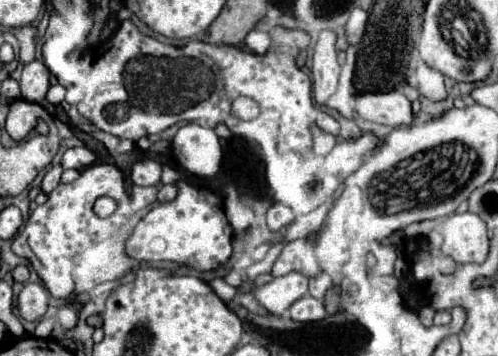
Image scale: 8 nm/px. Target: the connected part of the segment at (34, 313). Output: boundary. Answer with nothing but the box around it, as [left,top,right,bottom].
[17,283,49,321]

